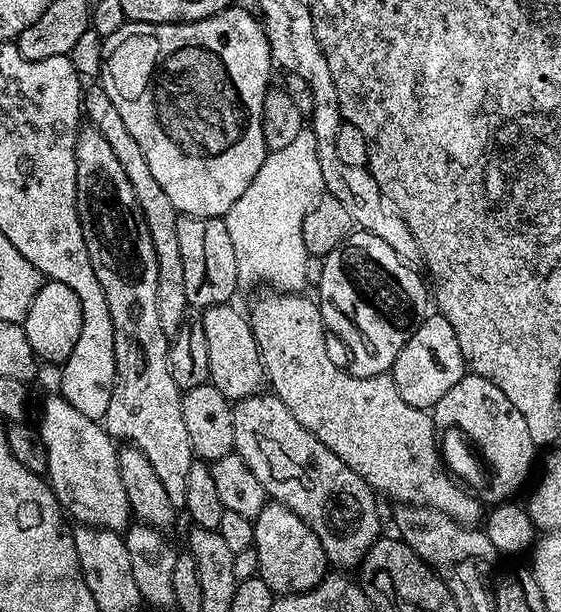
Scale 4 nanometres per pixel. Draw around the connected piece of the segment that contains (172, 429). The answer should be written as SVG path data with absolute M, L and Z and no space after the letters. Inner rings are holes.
M85 126L77 133L75 158L79 222L83 226L83 238L87 242L87 254L91 258L95 278L99 278L103 294L107 294L107 310L111 310L111 326L115 330L117 377L111 390L111 403L107 405L107 414L103 421L105 430L118 441L128 442L132 447L143 450L155 474L159 474L159 482L163 482L173 505L181 506L184 505L187 494L187 474L191 471L195 457L191 438L187 438L187 425L183 422L183 390L175 386L175 378L171 378L171 340L163 334L163 326L159 326L159 302L155 302L159 286L159 266L155 258L155 246L151 242L151 234L147 230L147 222L143 218L141 208L137 205L135 190L131 190L131 182L123 170L123 162L115 158L107 138L103 138L97 128Z

